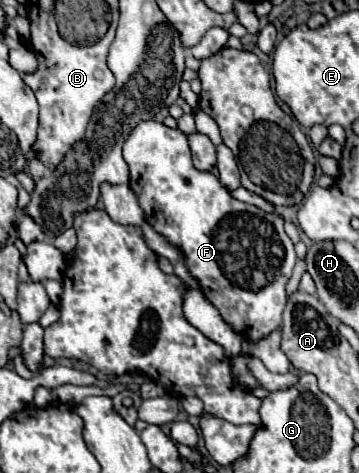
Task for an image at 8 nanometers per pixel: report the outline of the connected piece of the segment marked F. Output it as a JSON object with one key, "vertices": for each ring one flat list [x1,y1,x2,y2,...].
{"vertices":[[156,120,140,122,124,142,124,160,130,166,130,188,138,196,146,222,184,254,188,272,198,280,202,294,220,312,224,322,252,342,278,330,286,306,286,284,296,264,294,244,282,226,284,220,266,214,258,206,236,200,210,170,194,168,186,134,178,128,168,128]]}

